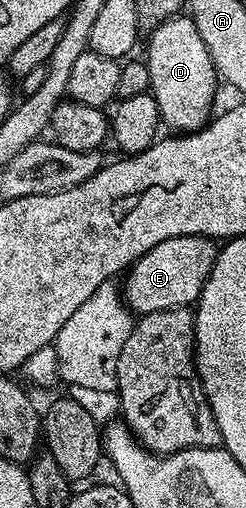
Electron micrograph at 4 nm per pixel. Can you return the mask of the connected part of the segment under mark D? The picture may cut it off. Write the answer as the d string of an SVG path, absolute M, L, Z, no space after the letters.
M178 16L156 26L148 38L149 51L143 55L143 61L149 69L149 90L159 104L162 123L173 132L200 130L214 113L213 97L219 79L199 28L195 28L192 17Z

